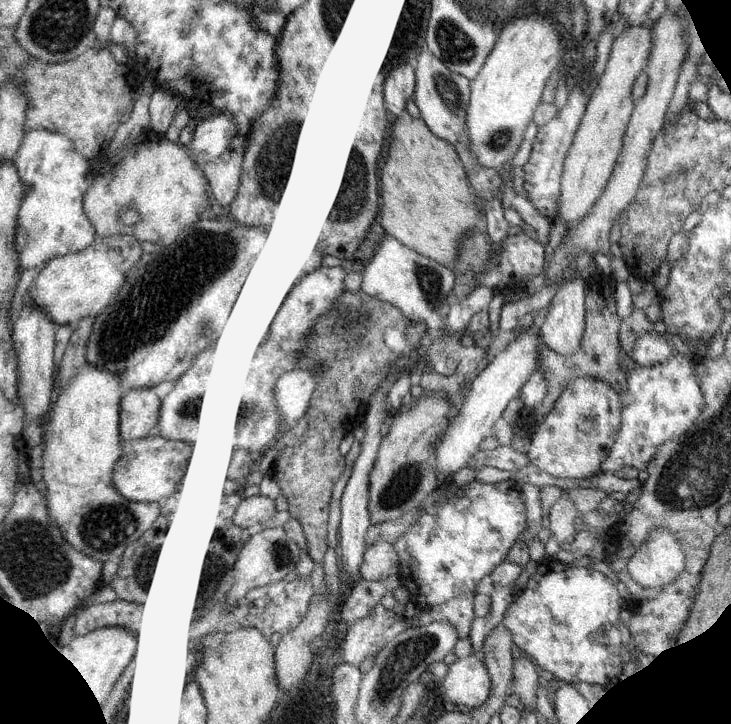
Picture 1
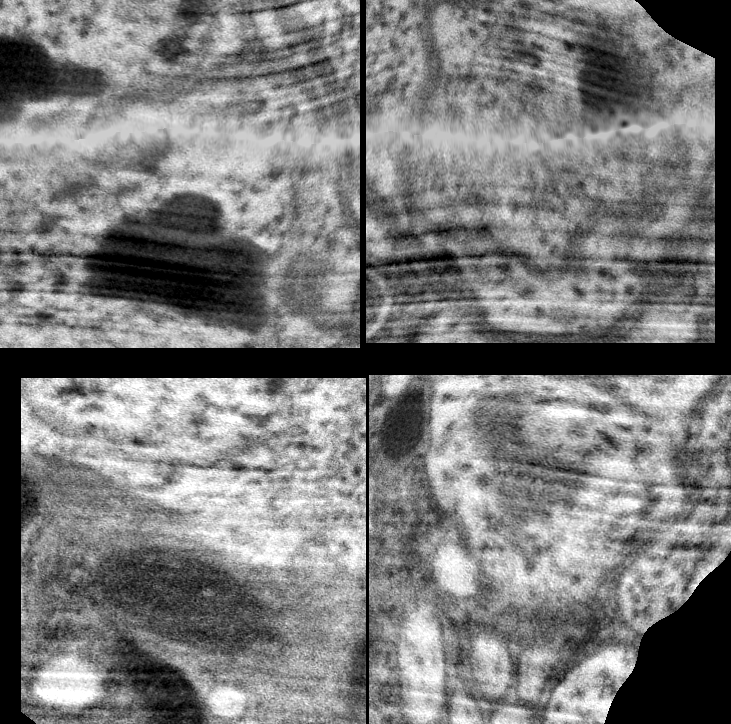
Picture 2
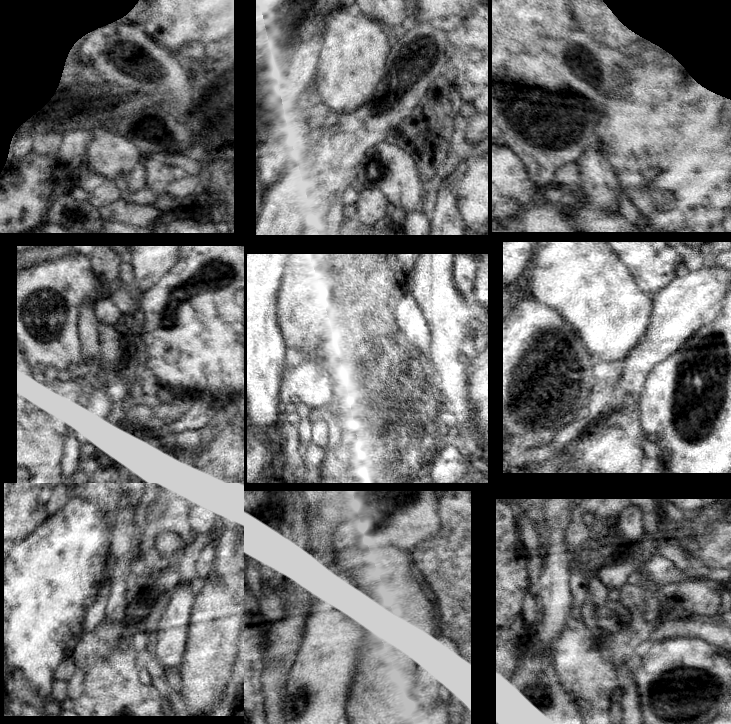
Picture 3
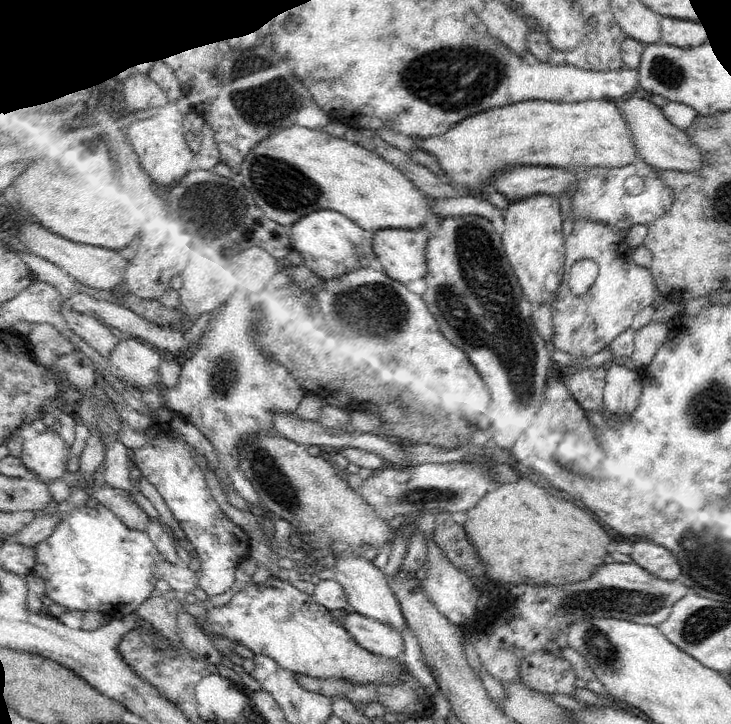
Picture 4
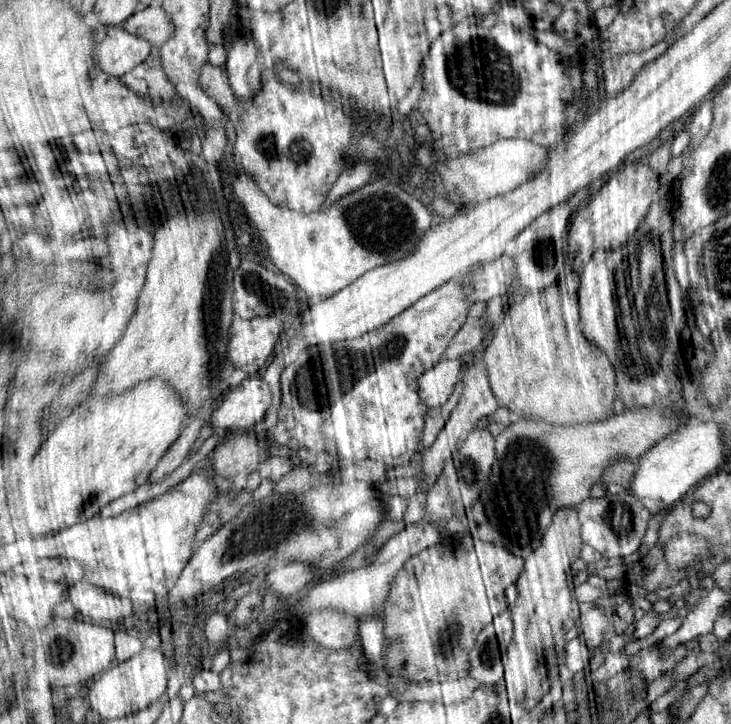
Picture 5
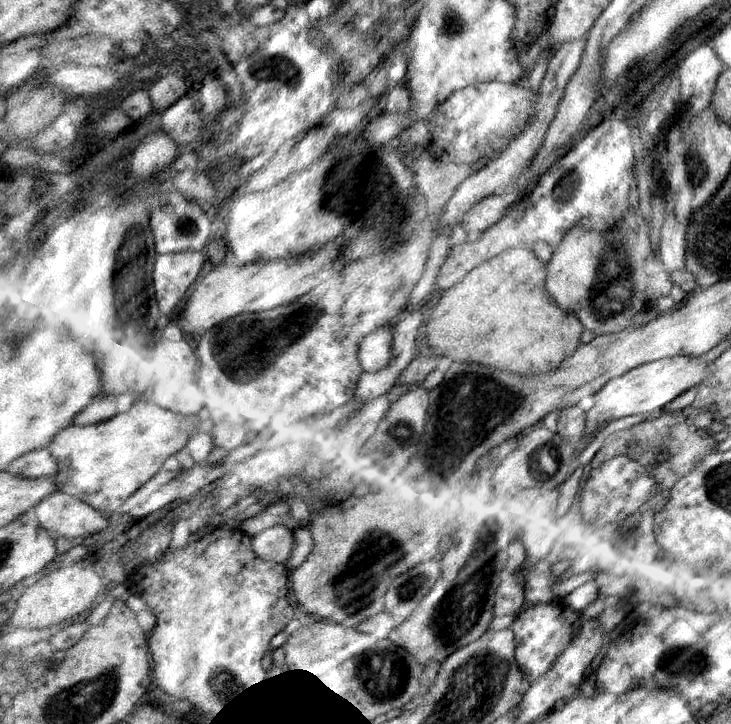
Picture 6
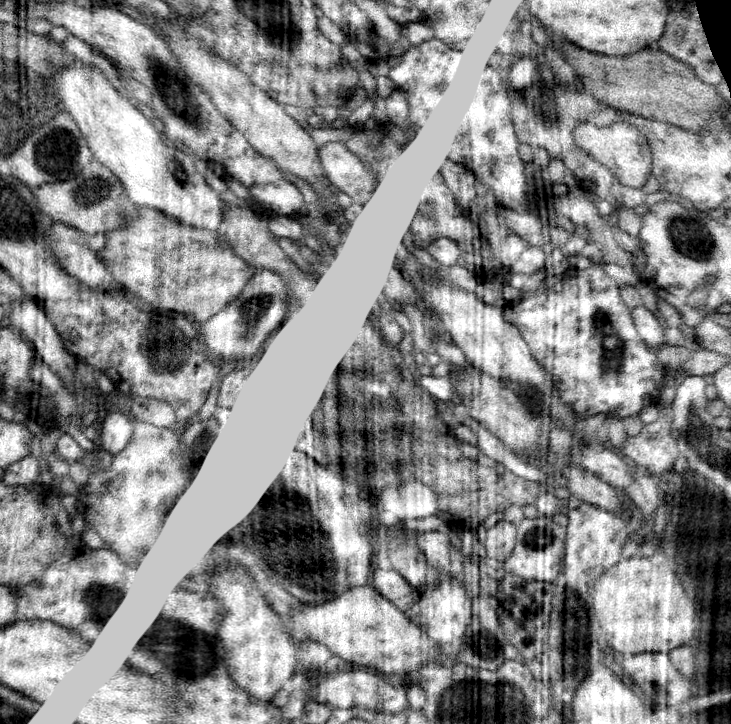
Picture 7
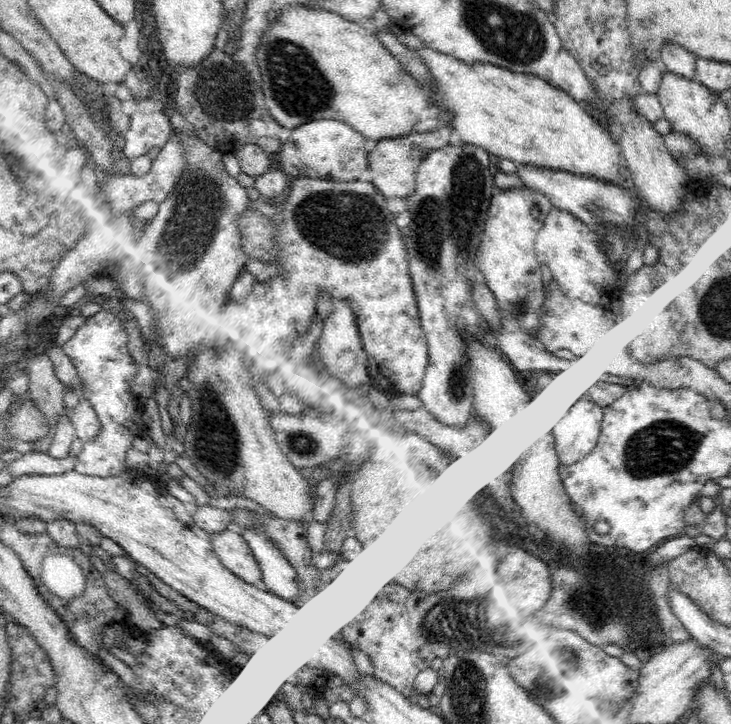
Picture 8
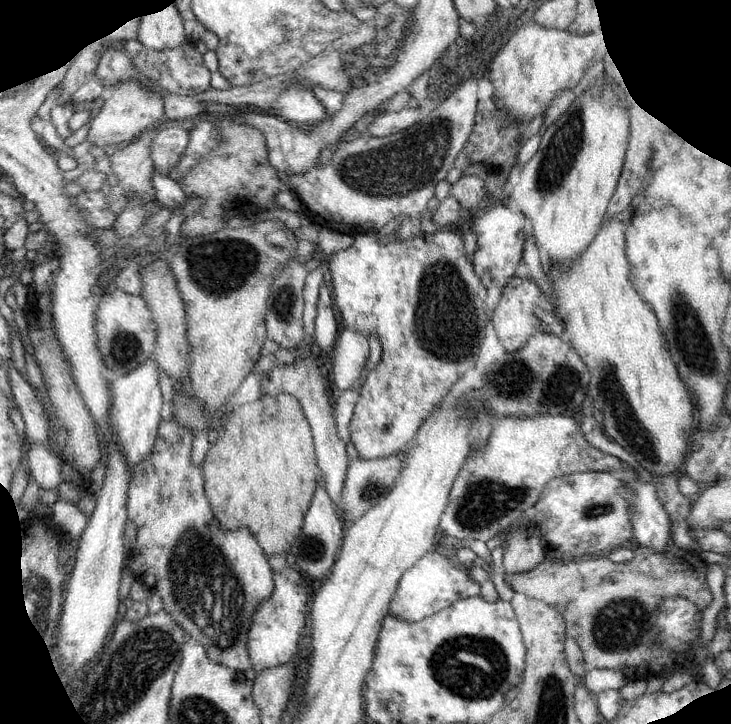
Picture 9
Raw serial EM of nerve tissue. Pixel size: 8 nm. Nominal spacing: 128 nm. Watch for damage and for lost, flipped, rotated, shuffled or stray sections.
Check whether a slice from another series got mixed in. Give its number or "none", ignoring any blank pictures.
2

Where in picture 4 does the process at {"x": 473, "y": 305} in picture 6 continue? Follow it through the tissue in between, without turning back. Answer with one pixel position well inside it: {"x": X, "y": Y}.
{"x": 524, "y": 536}

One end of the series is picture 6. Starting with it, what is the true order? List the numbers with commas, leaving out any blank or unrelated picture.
6, 5, 9, 8, 4, 1, 7, 3

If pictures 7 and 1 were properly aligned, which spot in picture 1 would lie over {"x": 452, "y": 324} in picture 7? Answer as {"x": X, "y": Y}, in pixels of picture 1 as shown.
{"x": 463, "y": 401}

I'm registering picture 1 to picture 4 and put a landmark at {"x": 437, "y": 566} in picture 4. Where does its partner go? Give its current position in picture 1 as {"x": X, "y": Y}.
{"x": 499, "y": 286}

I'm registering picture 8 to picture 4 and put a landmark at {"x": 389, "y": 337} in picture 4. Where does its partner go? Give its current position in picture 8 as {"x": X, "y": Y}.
{"x": 348, "y": 248}

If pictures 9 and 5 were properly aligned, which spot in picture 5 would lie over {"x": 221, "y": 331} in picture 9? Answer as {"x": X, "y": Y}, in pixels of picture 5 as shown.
{"x": 539, "y": 471}

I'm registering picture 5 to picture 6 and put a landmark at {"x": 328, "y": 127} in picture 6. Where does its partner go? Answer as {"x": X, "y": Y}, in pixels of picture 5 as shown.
{"x": 353, "y": 186}

